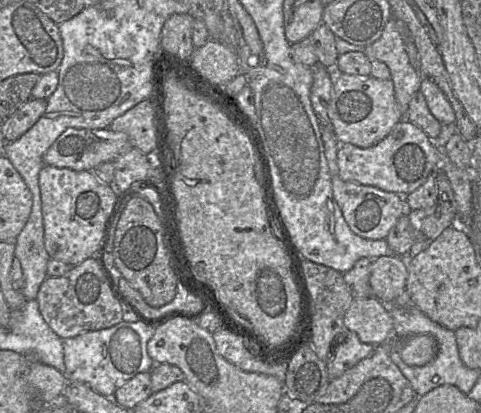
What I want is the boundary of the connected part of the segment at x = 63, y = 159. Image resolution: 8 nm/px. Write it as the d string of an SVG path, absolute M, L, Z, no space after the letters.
M70 127L64 130L45 152L43 161L44 165L58 168L93 171L95 167L103 162L114 161L131 147L128 136L123 132L116 132L110 128L81 129Z

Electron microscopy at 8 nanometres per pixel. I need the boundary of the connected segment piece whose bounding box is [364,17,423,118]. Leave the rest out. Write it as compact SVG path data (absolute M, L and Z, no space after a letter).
M390 18L386 23L381 36L372 44L364 48L365 55L372 60L379 60L387 65L390 70L390 80L394 86L395 98L398 103L399 109L405 118L409 101L412 95L420 89L420 84L423 77L419 71L415 70L409 62L408 55L405 51L405 45L401 34L399 33L399 27L395 18Z

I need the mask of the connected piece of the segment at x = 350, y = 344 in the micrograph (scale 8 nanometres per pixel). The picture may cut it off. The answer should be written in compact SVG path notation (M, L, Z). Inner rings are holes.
M353 332L339 333L327 362L329 379L335 379L370 356L377 345L362 342Z

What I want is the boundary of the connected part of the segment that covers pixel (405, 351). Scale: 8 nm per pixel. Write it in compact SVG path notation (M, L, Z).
M413 334L405 337L392 337L388 345L395 348L402 360L410 366L423 366L430 363L437 355L436 340L427 334Z

